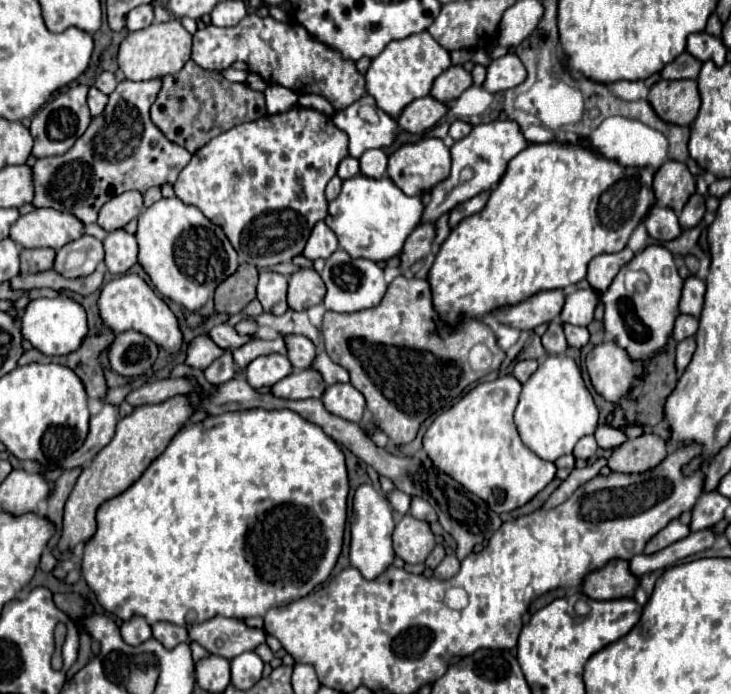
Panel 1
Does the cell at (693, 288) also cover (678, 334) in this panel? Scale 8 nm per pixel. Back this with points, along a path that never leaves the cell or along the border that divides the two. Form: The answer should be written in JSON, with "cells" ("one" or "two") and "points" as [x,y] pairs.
{"cells":"two","points":[[680,313],[698,317]]}

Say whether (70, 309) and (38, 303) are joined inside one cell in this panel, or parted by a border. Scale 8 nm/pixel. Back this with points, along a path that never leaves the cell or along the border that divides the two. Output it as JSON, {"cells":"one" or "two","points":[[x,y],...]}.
{"cells":"one","points":[[54,308]]}

